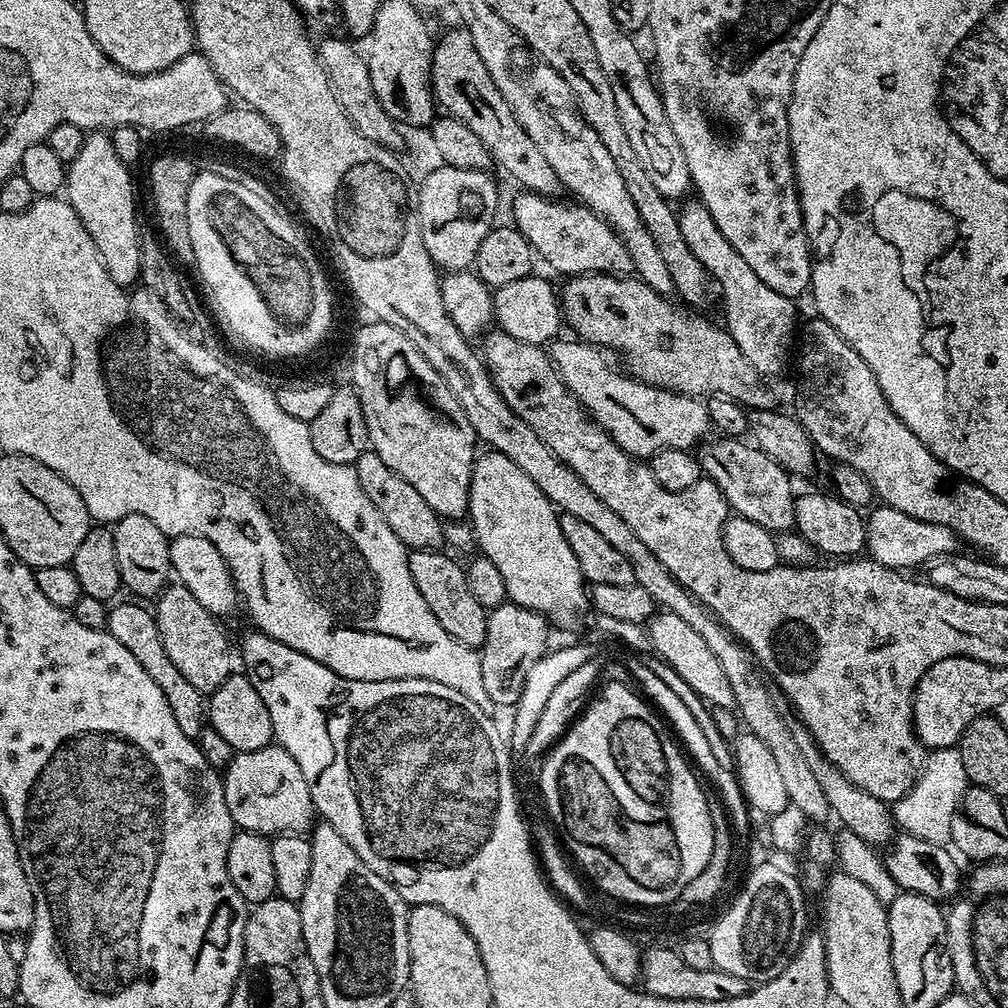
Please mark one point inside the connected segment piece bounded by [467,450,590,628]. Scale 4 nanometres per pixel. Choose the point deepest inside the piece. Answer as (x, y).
(514, 525)

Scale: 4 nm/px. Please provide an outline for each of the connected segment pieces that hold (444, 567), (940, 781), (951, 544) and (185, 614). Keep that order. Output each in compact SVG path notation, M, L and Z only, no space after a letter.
M418 548L409 551L408 565L410 574L414 574L414 586L418 586L418 594L426 598L426 606L442 622L442 630L450 634L458 642L480 650L486 642L486 626L488 625L489 609L486 609L470 594L470 586L466 586L466 574L461 561L451 560L444 550Z
M959 747L937 748L927 753L924 769L912 789L894 804L894 824L901 833L917 836L926 842L947 845L952 839L950 822L969 788L966 766L962 766Z
M876 506L872 510L866 516L864 547L867 555L882 566L897 570L919 569L935 556L950 556L957 551L958 537L946 526L922 522L910 514L902 514L902 510L887 506Z
M179 582L169 583L168 587L155 597L154 615L158 634L162 634L162 646L166 646L166 654L170 662L180 673L198 690L205 694L211 694L222 682L233 675L232 668L232 644L224 633L224 628L219 619L212 615L186 586Z

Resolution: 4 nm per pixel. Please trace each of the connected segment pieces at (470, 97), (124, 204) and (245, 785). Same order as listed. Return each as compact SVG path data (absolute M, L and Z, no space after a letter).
M455 27L438 36L432 50L432 95L435 103L439 107L441 104L447 115L470 126L470 131L482 141L482 146L486 146L489 157L495 163L497 160L520 183L521 189L537 192L539 196L559 197L562 185L558 174L554 174L534 138L522 130L518 118L514 118L514 110L506 106L506 98L502 98L502 90L494 86L494 78L490 78L486 62L482 62L482 58L478 58L478 50L474 50L468 29Z
M96 130L85 135L82 150L78 150L78 158L66 168L66 199L68 205L78 214L86 234L94 242L100 260L106 266L110 278L125 286L132 286L140 280L140 226L136 220L136 188L132 185L129 165L118 158L118 150L114 150L111 135Z
M269 746L253 752L237 752L232 763L223 769L222 779L226 806L237 829L275 838L285 834L304 834L313 827L310 786L306 786L302 769L285 748Z

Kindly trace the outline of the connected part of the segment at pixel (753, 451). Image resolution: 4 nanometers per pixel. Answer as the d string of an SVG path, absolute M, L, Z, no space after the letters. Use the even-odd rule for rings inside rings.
M716 438L701 443L698 448L700 471L722 490L729 509L750 522L758 522L768 532L791 532L796 527L794 506L797 493L792 492L793 477L774 458L740 438Z

